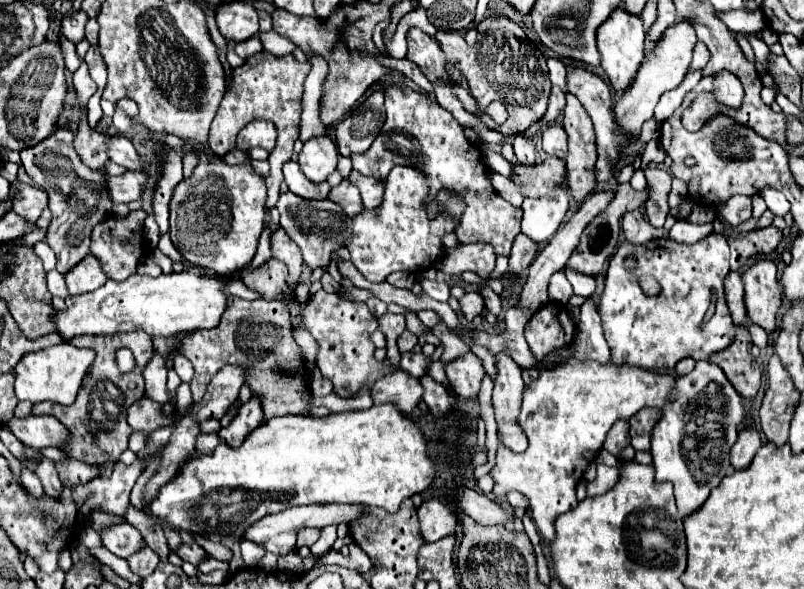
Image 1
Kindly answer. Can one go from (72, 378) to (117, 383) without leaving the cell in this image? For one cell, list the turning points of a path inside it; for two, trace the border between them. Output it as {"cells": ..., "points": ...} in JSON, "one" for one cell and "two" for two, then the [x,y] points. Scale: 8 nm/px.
{"cells":"two","points":[[34,404],[53,401],[62,405],[71,405],[76,400],[80,387],[88,374],[88,369],[94,362],[95,351],[76,347],[70,342]]}

